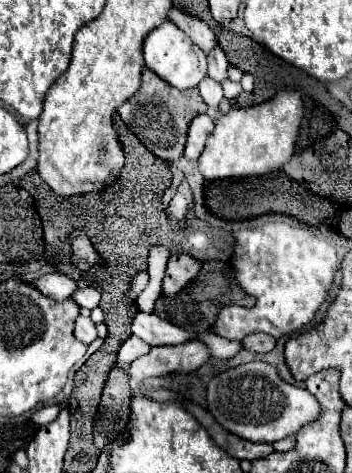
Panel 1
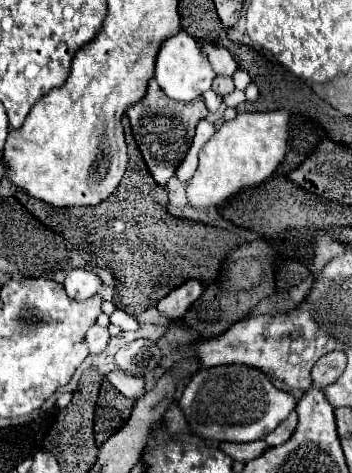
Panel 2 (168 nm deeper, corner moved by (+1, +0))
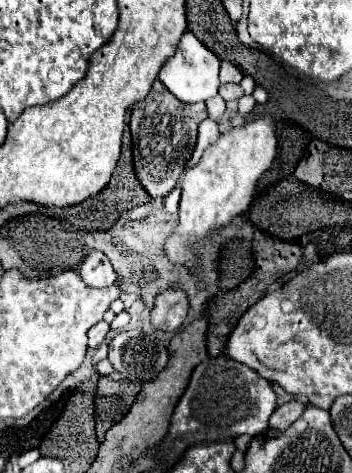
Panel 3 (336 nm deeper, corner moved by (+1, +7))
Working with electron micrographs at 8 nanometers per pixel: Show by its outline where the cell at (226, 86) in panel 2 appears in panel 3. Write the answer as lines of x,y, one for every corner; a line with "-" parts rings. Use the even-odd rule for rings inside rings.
222,84
220,86
220,96
224,100
238,100
242,94
244,92
242,92
242,88
238,84

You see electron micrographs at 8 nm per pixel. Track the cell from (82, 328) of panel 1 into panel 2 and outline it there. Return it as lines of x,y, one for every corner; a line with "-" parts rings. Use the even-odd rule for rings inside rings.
92,325
92,327
88,329
88,333
86,333
86,345
88,345
88,349
90,349
92,355
94,355
94,353
102,353
102,351
106,349
108,339
110,339
108,329
104,329
104,327
100,327
100,325

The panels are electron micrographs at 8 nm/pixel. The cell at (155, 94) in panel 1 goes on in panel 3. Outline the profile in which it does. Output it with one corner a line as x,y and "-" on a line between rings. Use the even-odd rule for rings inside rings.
154,80
150,94
132,106
132,144
134,144
134,168
142,186
152,198
166,196
178,182
186,160
196,144
196,128
208,118
204,102
184,104
172,96
160,80

